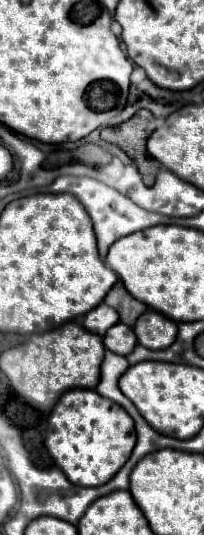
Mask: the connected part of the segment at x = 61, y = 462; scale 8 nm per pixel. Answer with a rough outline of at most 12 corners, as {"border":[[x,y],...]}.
{"border":[[96,390],[52,410],[46,448],[76,486],[130,458],[134,422]]}

